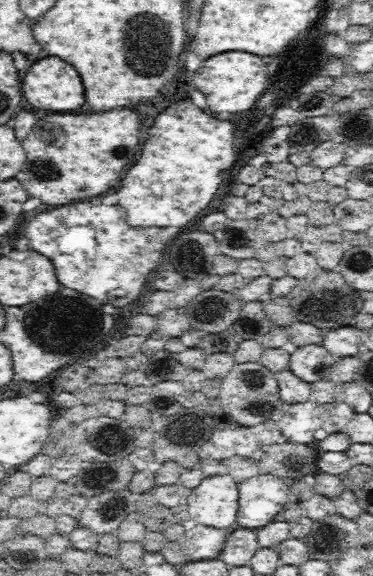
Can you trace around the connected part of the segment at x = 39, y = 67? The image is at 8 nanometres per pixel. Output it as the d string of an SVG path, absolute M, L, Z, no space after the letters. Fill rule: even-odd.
M45 57L45 59L35 61L31 65L31 69L27 71L25 79L23 79L23 95L37 109L73 111L73 109L77 109L77 107L81 107L85 103L83 93L85 93L85 89L83 89L79 73L59 57Z

